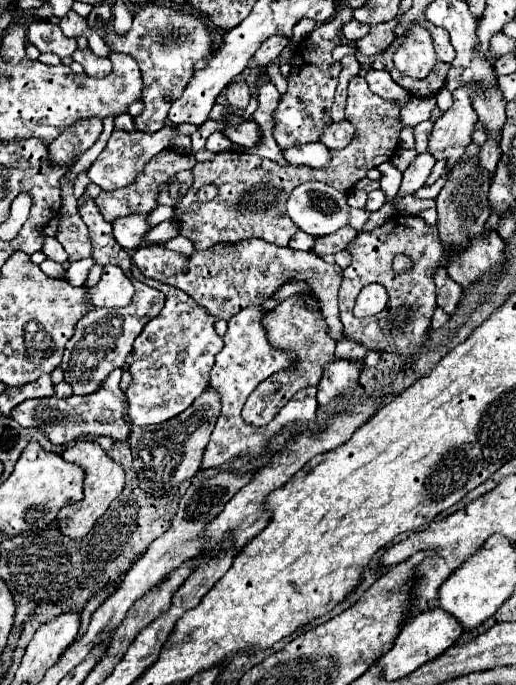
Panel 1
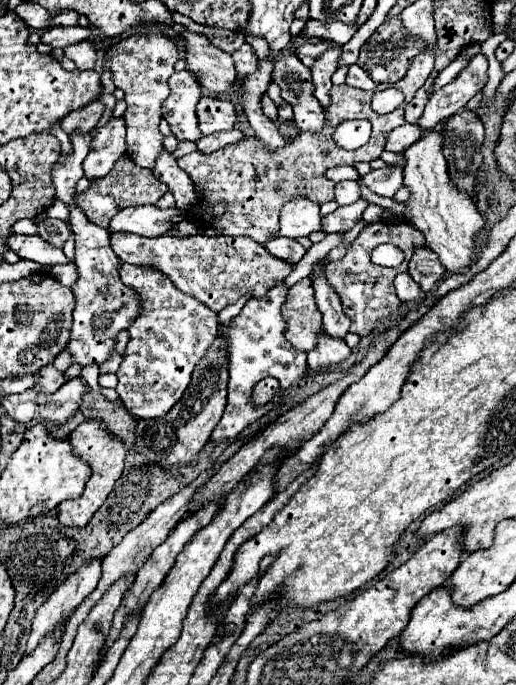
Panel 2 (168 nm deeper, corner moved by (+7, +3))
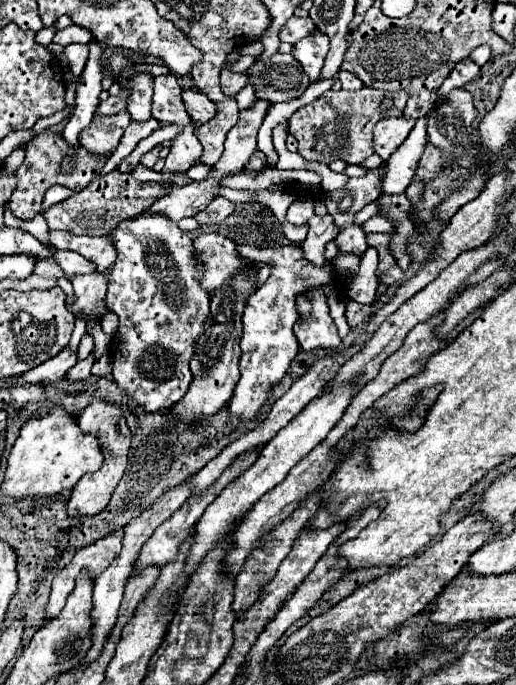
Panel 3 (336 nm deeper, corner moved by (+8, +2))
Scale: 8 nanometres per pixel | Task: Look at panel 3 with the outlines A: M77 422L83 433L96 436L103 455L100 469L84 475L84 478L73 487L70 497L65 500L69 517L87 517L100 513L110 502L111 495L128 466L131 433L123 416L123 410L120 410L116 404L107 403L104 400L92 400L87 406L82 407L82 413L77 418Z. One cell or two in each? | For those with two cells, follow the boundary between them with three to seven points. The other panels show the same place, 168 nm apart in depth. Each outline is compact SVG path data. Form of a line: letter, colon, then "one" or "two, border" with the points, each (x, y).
A: one

